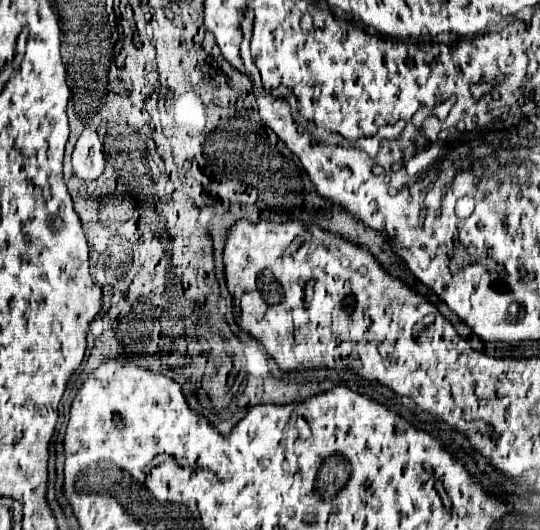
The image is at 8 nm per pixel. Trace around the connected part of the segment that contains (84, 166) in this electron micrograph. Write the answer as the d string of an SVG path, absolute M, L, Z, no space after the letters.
M86 128L72 152L72 166L78 178L96 180L104 170L104 152L96 130Z

